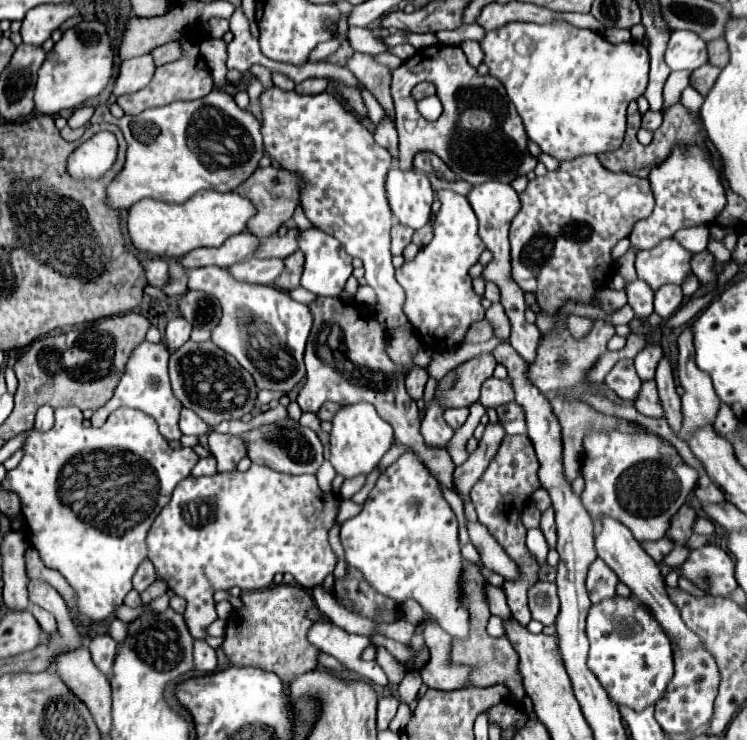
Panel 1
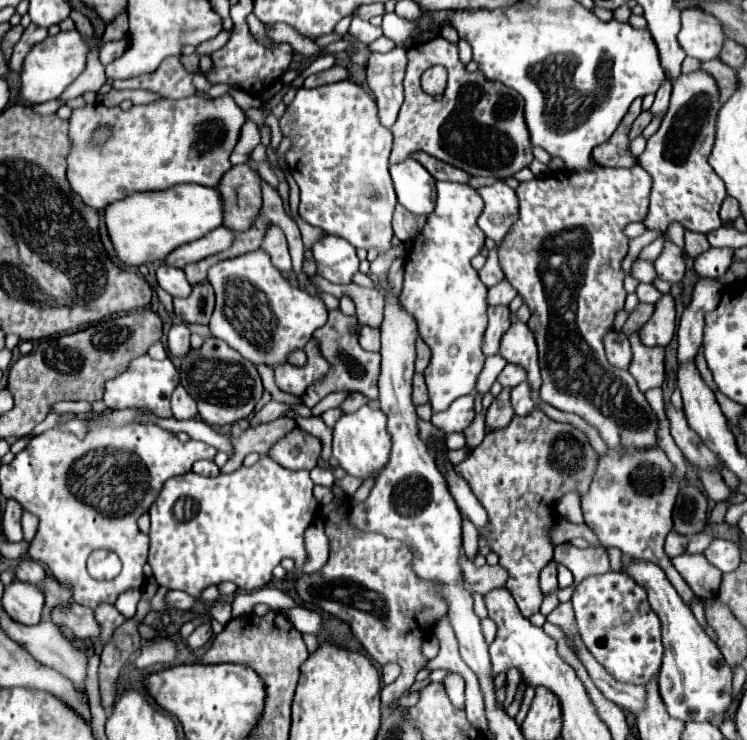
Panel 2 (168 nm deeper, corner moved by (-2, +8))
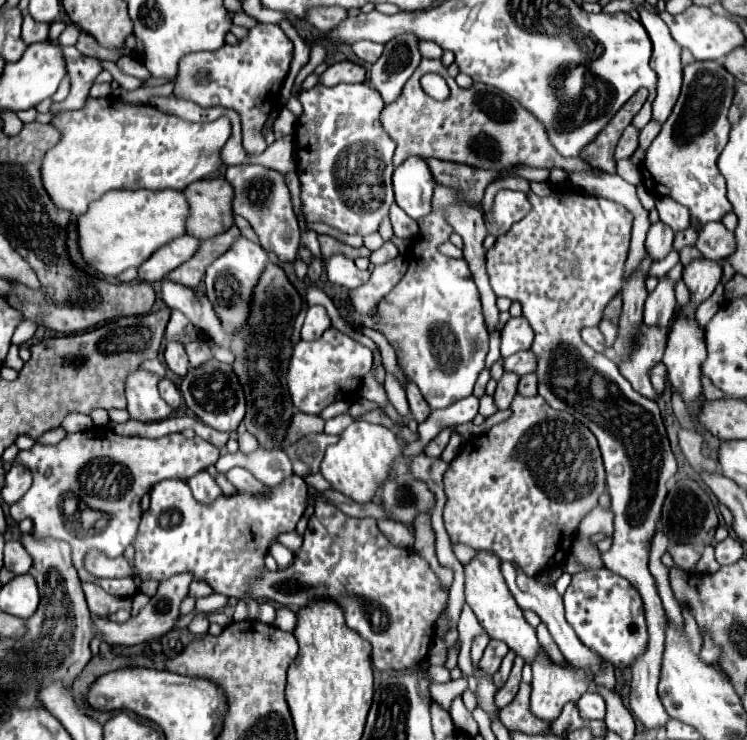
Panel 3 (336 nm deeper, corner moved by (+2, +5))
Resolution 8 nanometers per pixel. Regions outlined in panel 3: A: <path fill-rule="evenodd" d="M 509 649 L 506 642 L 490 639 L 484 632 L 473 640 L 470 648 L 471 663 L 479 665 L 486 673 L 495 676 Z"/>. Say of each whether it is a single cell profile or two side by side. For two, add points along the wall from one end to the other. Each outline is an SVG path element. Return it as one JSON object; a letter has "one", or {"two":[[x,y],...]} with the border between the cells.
{"A":{"two":[[490,639],[486,643],[478,664]]}}

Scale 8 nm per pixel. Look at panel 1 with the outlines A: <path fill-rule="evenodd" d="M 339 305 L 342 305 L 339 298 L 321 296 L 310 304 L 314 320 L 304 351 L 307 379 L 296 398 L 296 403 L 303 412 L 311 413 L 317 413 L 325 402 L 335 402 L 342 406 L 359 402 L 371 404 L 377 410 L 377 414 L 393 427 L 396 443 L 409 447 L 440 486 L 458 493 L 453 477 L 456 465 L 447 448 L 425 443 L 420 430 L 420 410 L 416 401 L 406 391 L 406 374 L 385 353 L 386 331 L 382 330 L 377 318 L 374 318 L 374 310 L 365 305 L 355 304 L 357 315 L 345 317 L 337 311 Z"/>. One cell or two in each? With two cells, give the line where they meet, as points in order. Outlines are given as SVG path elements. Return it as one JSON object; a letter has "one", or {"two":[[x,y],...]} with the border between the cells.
{"A":"one"}

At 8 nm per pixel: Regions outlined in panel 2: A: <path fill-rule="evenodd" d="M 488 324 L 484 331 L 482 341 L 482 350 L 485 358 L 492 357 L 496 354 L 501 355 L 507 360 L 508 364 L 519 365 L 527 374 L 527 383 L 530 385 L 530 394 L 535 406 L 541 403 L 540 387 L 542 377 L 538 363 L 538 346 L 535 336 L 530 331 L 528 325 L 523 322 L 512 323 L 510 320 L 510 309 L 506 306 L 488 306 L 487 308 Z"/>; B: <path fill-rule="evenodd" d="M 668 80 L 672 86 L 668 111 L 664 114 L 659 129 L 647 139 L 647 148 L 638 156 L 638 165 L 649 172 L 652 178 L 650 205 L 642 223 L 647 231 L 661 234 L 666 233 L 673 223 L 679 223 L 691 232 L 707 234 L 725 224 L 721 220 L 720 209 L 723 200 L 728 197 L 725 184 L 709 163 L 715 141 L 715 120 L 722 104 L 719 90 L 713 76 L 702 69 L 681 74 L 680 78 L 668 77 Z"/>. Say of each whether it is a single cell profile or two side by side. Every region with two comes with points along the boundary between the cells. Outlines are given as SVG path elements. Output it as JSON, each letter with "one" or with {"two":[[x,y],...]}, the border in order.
{"A":{"two":[[512,323],[501,335],[498,353]]},"B":"one"}

